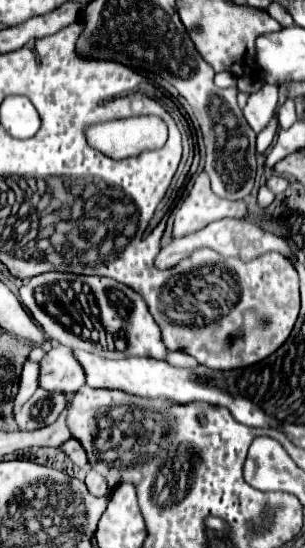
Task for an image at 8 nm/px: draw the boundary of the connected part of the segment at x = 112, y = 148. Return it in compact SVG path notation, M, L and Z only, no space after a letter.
M138 116L136 119L118 119L111 122L93 123L85 127L85 137L87 143L101 151L103 155L111 157L111 159L127 159L133 155L139 155L145 149L159 149L165 145L168 138L168 129L166 124L157 117Z

